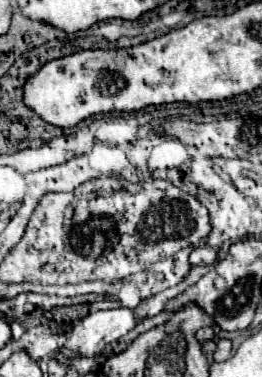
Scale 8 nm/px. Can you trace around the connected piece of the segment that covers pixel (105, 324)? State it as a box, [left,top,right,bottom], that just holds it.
[59,308,143,360]

